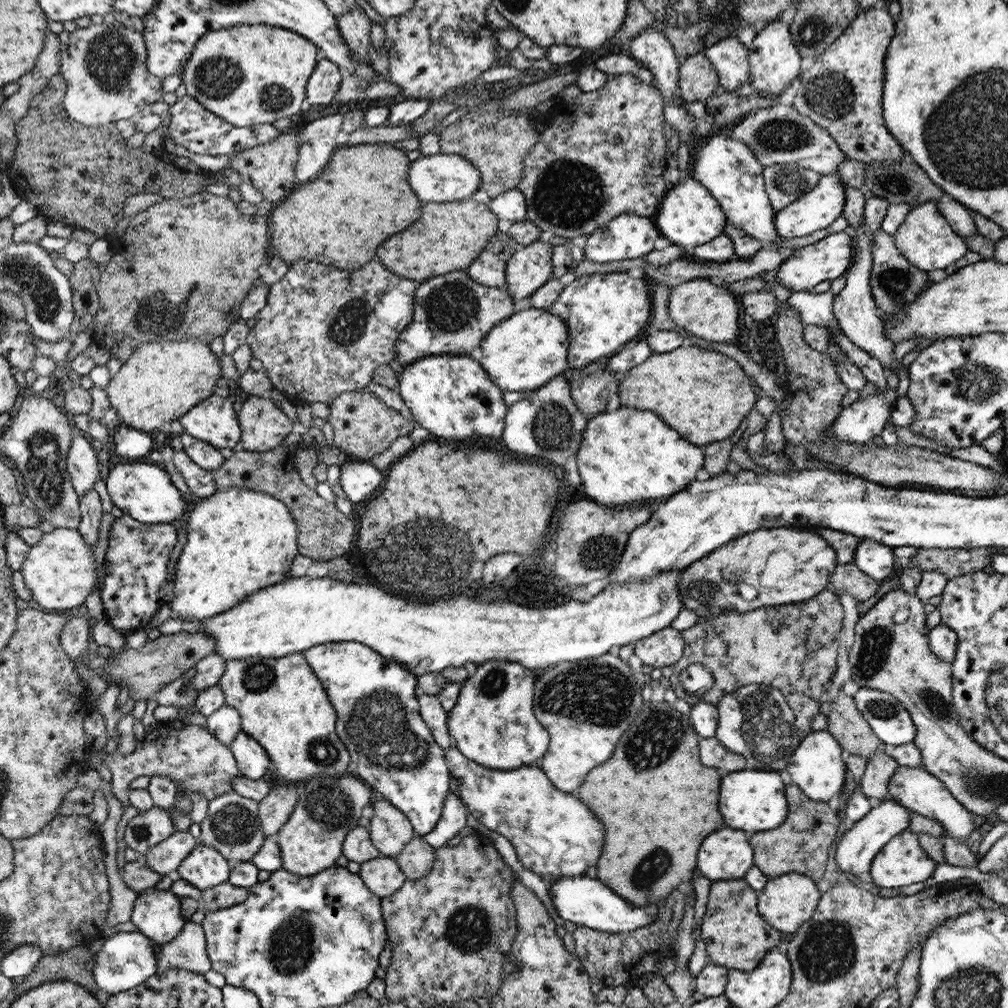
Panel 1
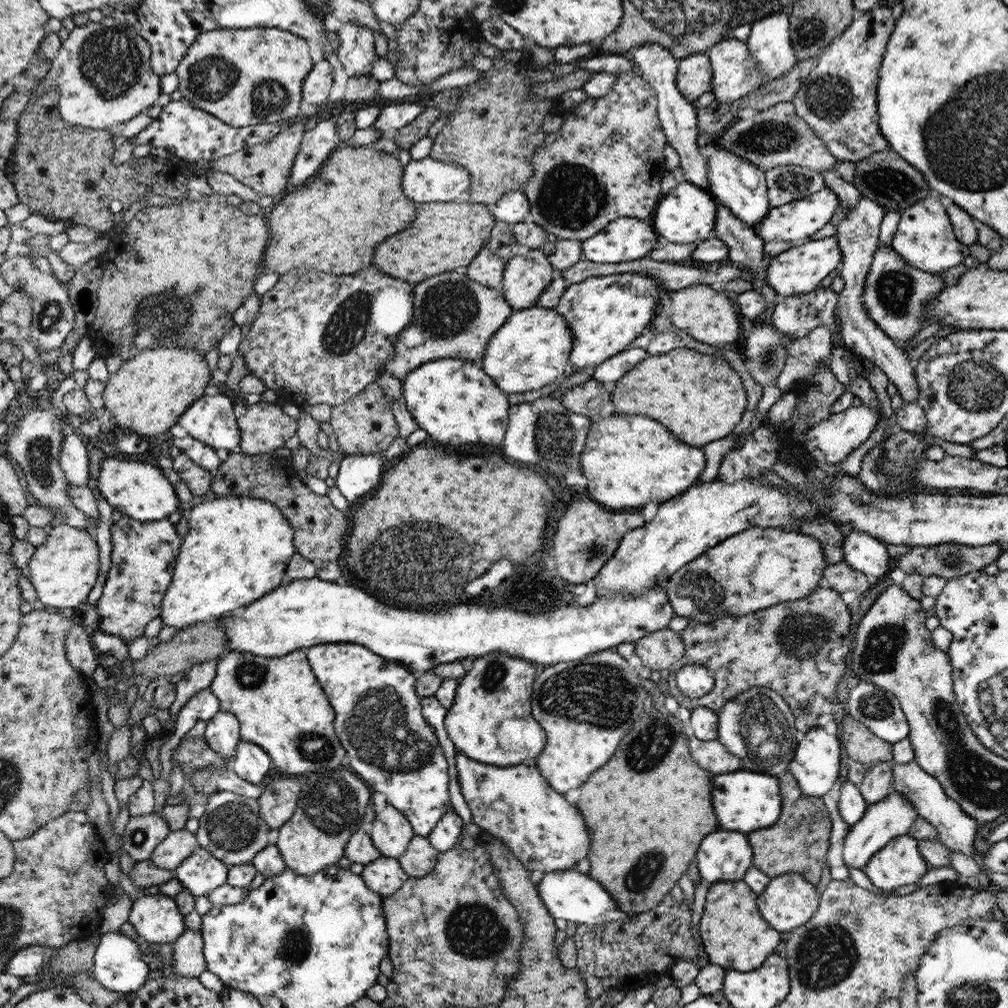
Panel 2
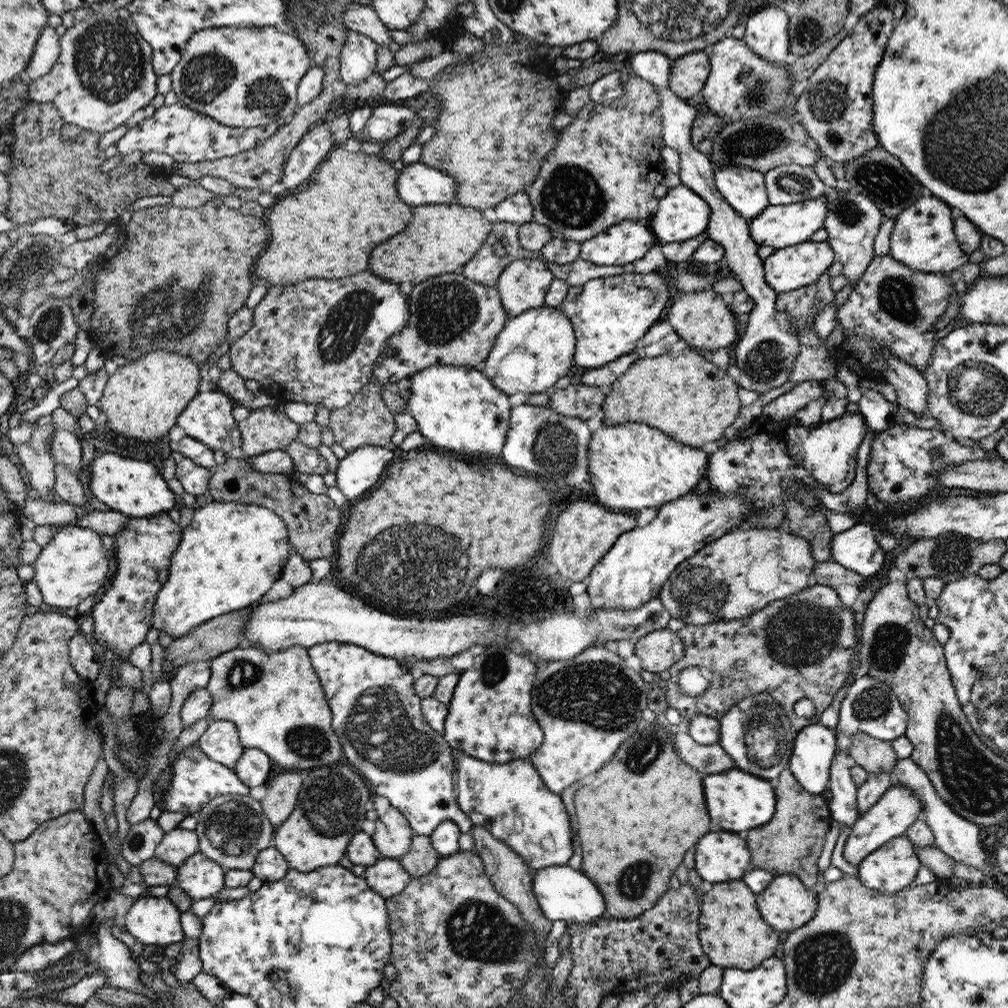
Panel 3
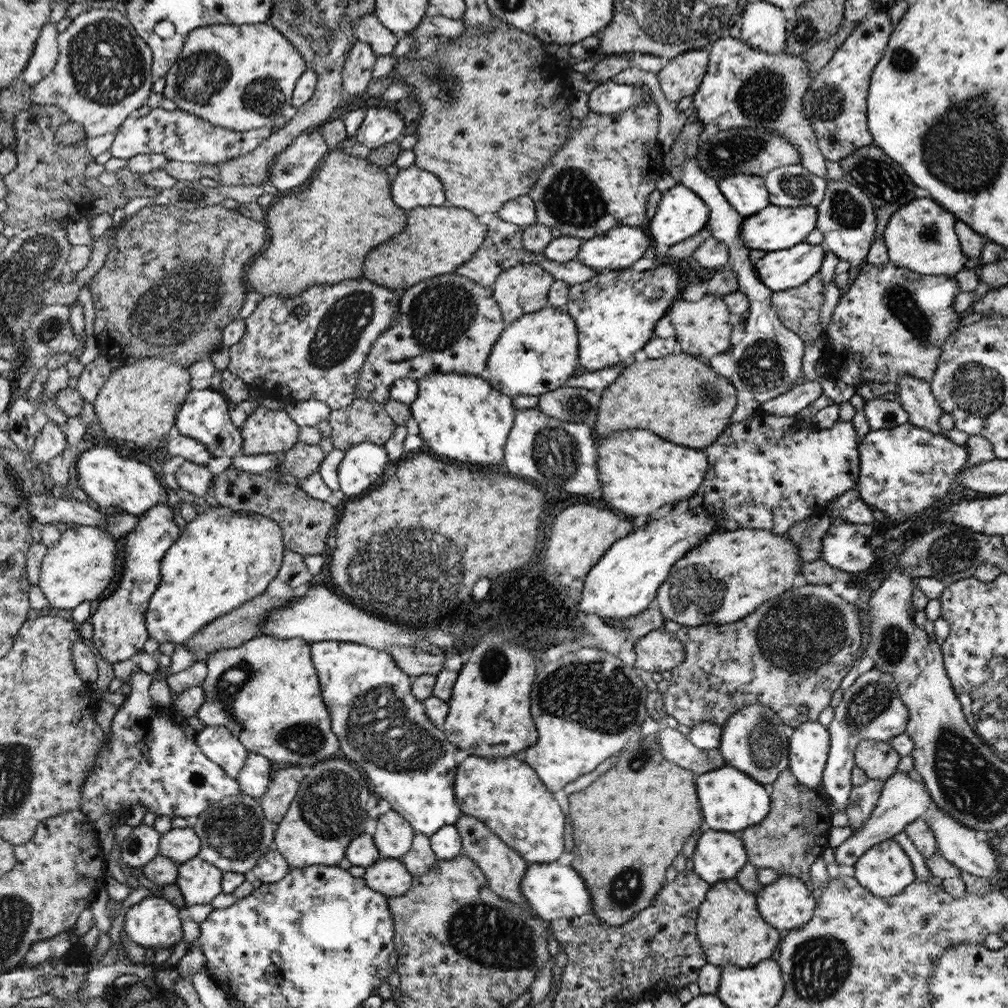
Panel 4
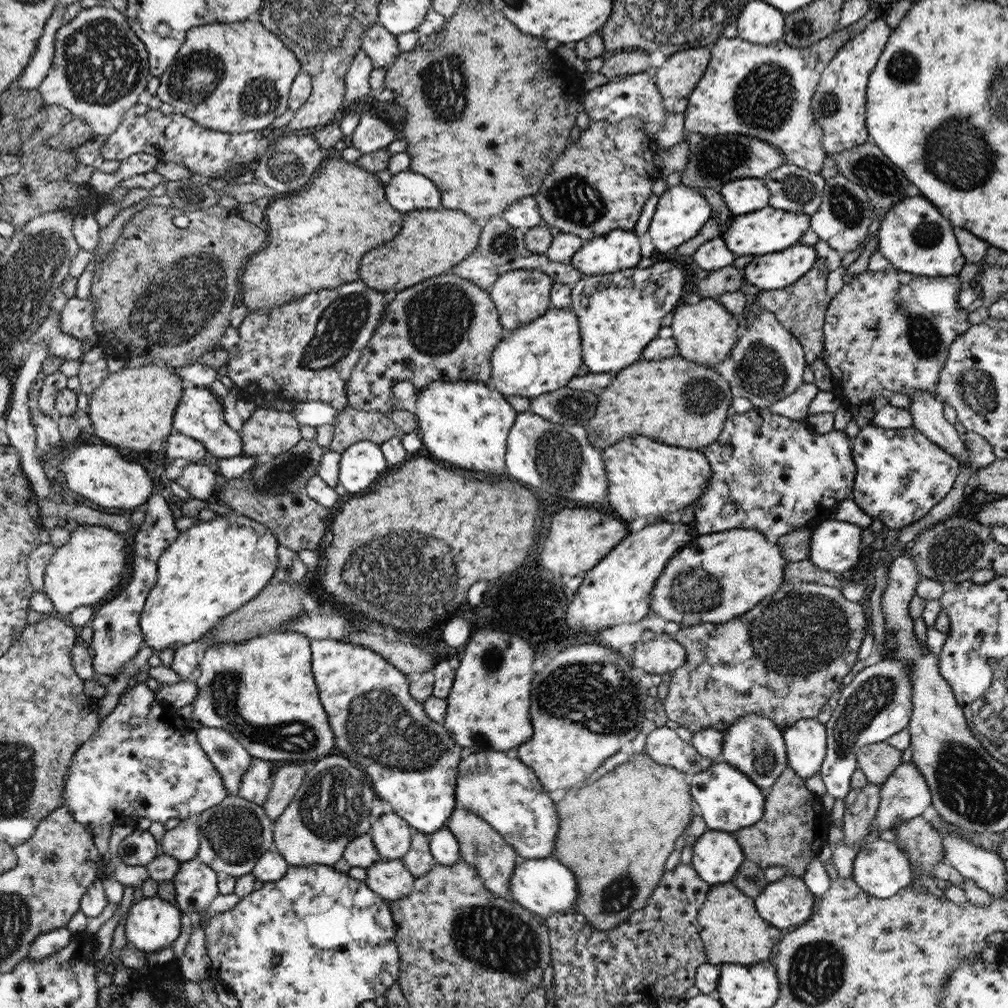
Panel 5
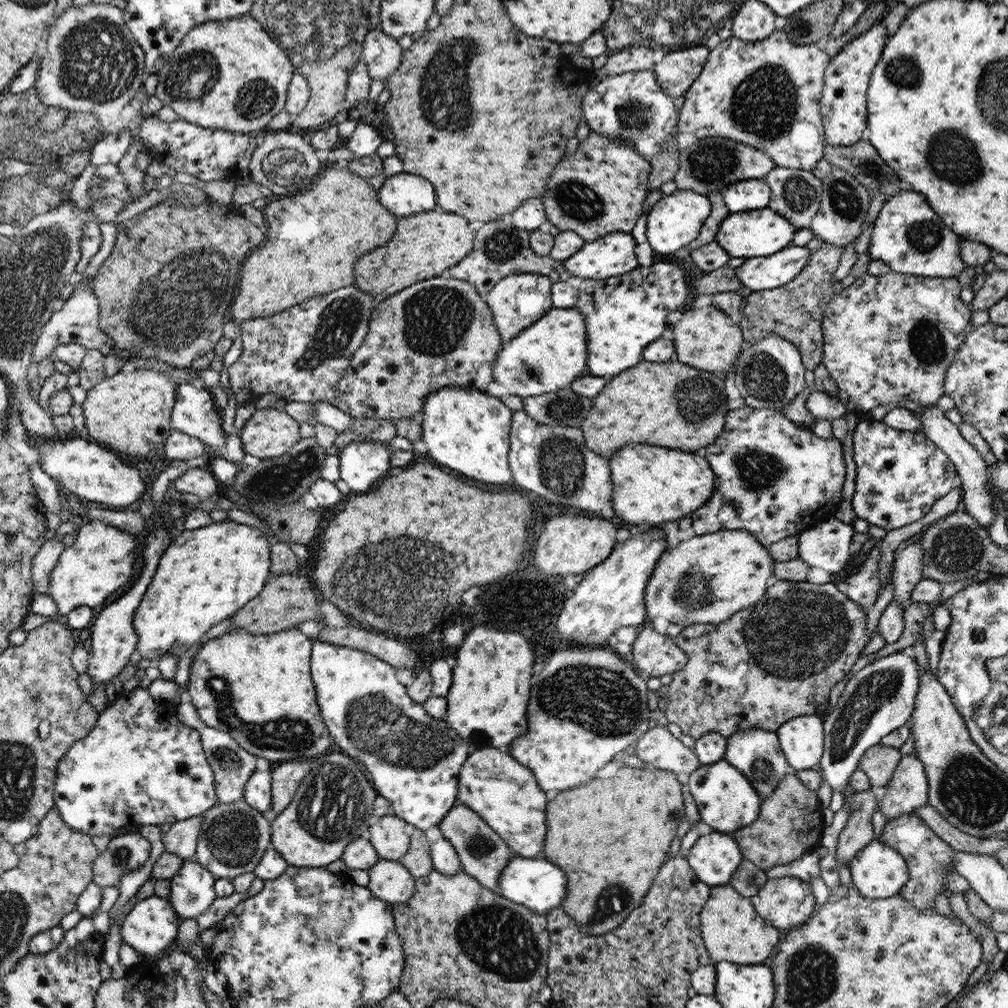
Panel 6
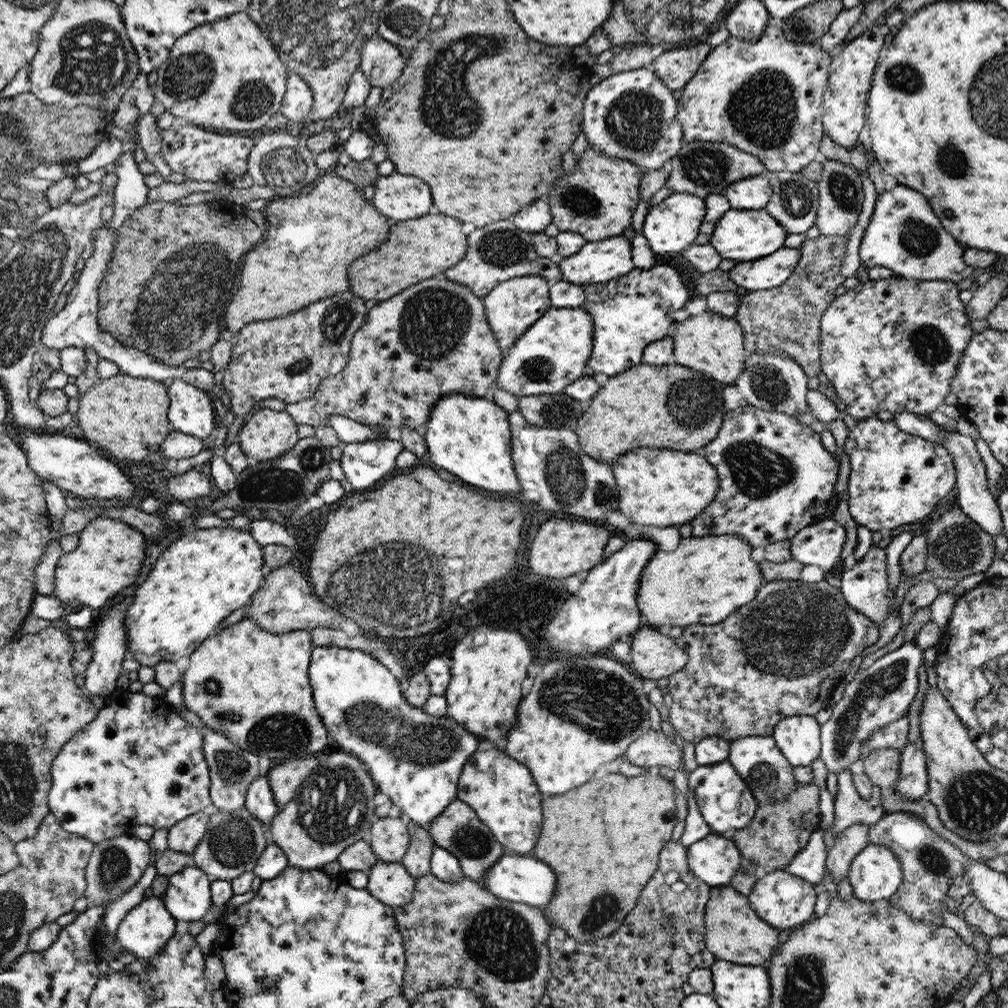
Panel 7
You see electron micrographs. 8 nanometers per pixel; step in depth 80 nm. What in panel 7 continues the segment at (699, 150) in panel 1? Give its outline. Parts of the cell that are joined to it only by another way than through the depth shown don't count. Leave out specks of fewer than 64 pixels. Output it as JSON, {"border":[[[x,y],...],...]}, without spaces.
{"border":[[[762,173],[733,182],[724,190],[724,195],[732,209],[758,210],[765,208],[773,190],[767,173]]]}

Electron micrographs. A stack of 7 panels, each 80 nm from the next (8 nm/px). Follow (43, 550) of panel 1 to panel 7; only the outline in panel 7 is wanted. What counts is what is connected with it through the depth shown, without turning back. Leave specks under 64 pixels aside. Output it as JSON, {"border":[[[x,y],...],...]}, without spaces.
{"border":[[[104,517],[97,518],[88,523],[79,533],[79,543],[74,552],[63,554],[59,558],[55,570],[55,591],[54,597],[58,597],[67,609],[67,603],[72,600],[81,602],[81,607],[88,607],[97,611],[104,606],[110,598],[114,598],[116,594],[120,594],[124,588],[132,586],[138,580],[142,562],[146,558],[146,542],[144,542],[144,534],[134,527],[128,526],[126,523],[118,522],[116,519]]]}

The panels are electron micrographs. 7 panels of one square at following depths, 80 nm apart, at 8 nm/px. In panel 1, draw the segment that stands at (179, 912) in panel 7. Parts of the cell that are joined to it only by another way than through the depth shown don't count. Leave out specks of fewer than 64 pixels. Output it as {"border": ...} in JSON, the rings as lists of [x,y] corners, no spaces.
{"border":[[[198,843],[176,870],[175,876],[202,891],[230,881],[231,867],[220,851]]]}

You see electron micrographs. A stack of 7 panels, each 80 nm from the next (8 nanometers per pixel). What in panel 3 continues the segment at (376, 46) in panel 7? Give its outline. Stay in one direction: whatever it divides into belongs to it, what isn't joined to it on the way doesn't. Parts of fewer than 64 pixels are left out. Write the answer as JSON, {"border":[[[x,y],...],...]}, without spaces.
{"border":[[[358,3],[348,6],[344,13],[344,24],[346,29],[371,38],[377,46],[388,45],[393,40],[390,29],[383,24],[371,6]]]}

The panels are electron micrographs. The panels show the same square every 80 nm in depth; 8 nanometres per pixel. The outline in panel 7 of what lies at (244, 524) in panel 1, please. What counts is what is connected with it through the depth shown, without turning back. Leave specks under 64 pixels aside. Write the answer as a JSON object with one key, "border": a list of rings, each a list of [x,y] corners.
{"border":[[[231,526],[210,529],[186,528],[180,539],[167,545],[159,555],[154,568],[136,588],[127,608],[127,650],[134,654],[141,666],[156,666],[159,662],[176,662],[182,656],[195,652],[208,637],[217,630],[218,624],[231,612],[243,607],[250,596],[258,591],[262,578],[262,548],[250,536],[250,531],[238,530]]]}

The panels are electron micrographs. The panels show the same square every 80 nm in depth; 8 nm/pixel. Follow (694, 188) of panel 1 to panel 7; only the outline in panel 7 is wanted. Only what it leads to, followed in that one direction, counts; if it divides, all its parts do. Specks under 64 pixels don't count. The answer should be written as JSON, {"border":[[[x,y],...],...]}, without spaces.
{"border":[[[672,193],[659,204],[651,207],[643,223],[642,234],[648,239],[651,249],[659,255],[680,252],[693,244],[699,233],[706,211],[704,198],[688,193]]]}

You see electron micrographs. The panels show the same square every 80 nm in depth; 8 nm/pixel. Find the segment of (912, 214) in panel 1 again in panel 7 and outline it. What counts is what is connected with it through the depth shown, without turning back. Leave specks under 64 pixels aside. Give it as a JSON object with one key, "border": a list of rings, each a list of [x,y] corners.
{"border":[[[897,183],[891,190],[885,190],[875,199],[869,223],[866,225],[859,246],[861,264],[870,269],[873,266],[889,268],[894,276],[915,278],[920,280],[940,280],[958,283],[964,278],[969,278],[975,267],[968,266],[963,261],[965,247],[942,226],[939,218],[933,214],[930,204],[925,196],[919,192]]]}

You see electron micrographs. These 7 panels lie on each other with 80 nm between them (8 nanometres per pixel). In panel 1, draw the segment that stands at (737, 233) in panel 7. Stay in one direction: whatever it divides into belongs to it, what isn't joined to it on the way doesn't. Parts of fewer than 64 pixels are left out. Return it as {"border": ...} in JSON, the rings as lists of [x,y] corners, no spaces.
{"border":[[[836,172],[822,174],[816,188],[803,194],[796,202],[785,206],[782,210],[775,211],[775,232],[778,238],[802,238],[812,232],[824,230],[842,215],[845,205],[845,185]]]}

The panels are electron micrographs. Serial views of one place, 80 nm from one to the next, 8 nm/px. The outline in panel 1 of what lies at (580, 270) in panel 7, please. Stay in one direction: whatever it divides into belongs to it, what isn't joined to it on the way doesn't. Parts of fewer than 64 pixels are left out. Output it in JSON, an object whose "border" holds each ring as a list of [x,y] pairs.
{"border":[[[624,213],[587,235],[584,245],[585,259],[613,266],[621,260],[640,260],[654,250],[654,242],[661,235],[653,218]]]}

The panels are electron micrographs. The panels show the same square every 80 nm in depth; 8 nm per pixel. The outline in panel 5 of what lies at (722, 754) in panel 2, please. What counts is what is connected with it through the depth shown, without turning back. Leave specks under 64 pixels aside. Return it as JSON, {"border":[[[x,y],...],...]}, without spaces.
{"border":[[[666,725],[651,728],[643,750],[658,765],[674,767],[688,775],[704,772],[718,762],[699,754],[690,742],[680,739],[676,731]]]}

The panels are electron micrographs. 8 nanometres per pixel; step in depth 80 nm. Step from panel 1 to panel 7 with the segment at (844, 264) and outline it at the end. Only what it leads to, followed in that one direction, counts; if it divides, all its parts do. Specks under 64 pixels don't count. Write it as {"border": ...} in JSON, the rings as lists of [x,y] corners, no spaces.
{"border":[[[783,246],[767,257],[736,263],[727,273],[730,280],[746,291],[768,290],[788,280],[799,258],[798,249]]]}

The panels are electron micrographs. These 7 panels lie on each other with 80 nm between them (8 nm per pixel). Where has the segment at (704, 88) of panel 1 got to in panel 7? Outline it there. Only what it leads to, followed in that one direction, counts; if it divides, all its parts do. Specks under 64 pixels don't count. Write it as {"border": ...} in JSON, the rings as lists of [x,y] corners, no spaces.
{"border":[[[700,42],[676,50],[664,51],[652,62],[652,69],[662,84],[671,91],[684,89],[706,60],[711,44]]]}

